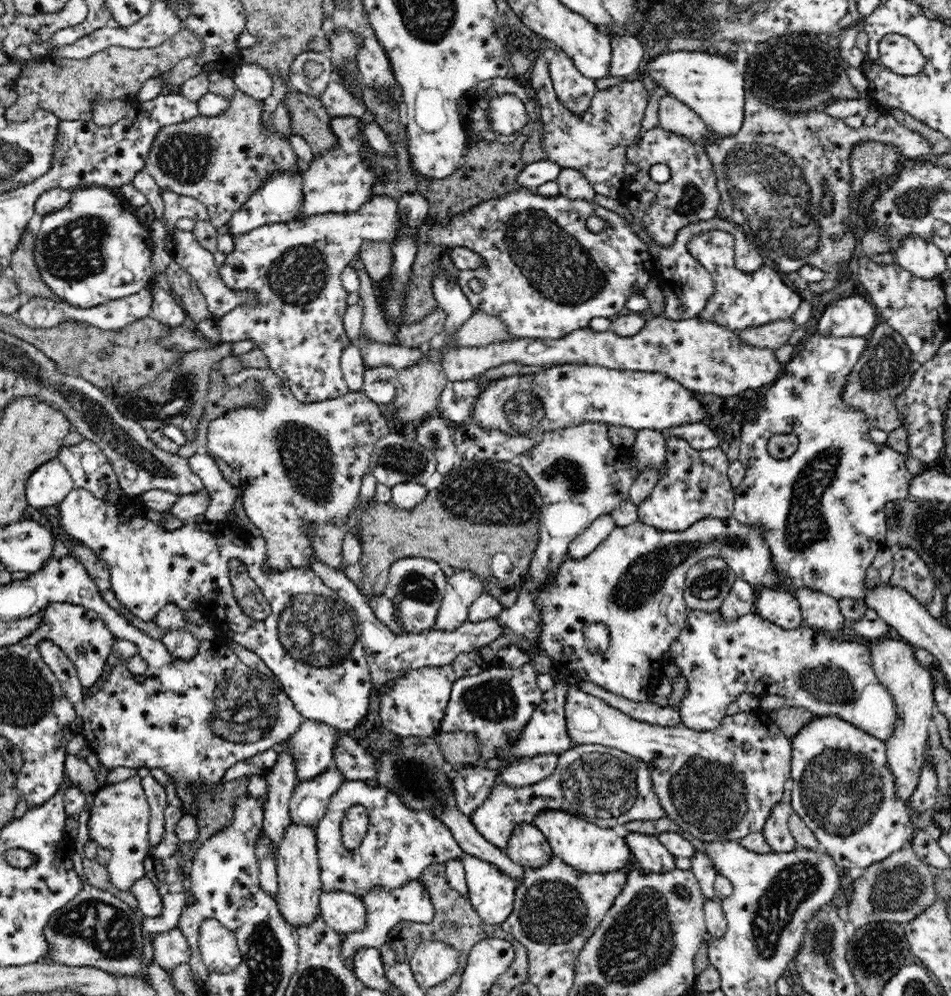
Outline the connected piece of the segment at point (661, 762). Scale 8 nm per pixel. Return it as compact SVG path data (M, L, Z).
M572 683L568 686L568 694L566 694L566 698L565 725L569 735L571 736L571 742L574 745L600 744L608 748L616 748L626 754L630 754L630 756L635 756L643 763L646 763L651 772L654 793L658 796L660 807L666 811L667 818L673 821L675 827L680 827L683 832L692 834L692 836L698 838L698 840L704 842L705 844L712 842L726 843L731 841L739 841L752 833L761 832L764 826L766 826L766 820L770 818L770 812L772 812L774 810L774 806L782 800L784 786L791 781L791 739L786 737L784 733L780 731L780 728L774 723L774 721L772 721L766 712L760 711L759 709L754 709L752 711L740 711L740 714L736 714L736 716L726 715L726 718L722 720L722 724L720 724L717 729L714 729L713 731L700 732L697 730L692 730L683 724L669 727L648 724L636 720L635 718L624 714L621 710L606 704L597 696L592 696L591 694L582 692L582 690Z

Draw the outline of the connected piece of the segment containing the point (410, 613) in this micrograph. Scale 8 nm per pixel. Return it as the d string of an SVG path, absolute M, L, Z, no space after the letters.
M406 557L390 565L389 580L383 595L397 606L403 632L423 633L434 626L447 585L447 577L437 562L420 557Z

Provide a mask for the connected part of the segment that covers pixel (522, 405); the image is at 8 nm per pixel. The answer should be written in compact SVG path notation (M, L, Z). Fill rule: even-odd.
M562 364L534 374L508 376L486 383L472 407L470 421L482 429L498 430L508 436L526 435L533 438L536 434L544 435L564 428L573 428L582 422L614 424L636 430L652 429L662 433L663 430L674 426L700 423L703 418L706 418L706 410L700 401L694 398L693 391L669 377L654 372L615 371L600 366Z

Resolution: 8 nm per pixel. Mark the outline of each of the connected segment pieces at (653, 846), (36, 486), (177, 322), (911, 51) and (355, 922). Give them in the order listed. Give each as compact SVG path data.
M629 831L625 840L636 867L659 873L676 868L676 858L658 841L657 836Z
M57 457L42 463L26 479L25 495L27 503L43 510L48 506L57 506L74 489L71 474Z
M156 283L153 284L151 290L154 298L150 315L152 318L170 329L190 323L187 313L178 306L178 302L174 300L174 296L171 293L166 292Z
M896 33L894 36L890 34L882 37L879 57L884 66L902 76L920 74L926 64L919 46L907 34Z
M320 890L321 918L337 933L358 932L367 926L366 908L362 899L349 892Z

